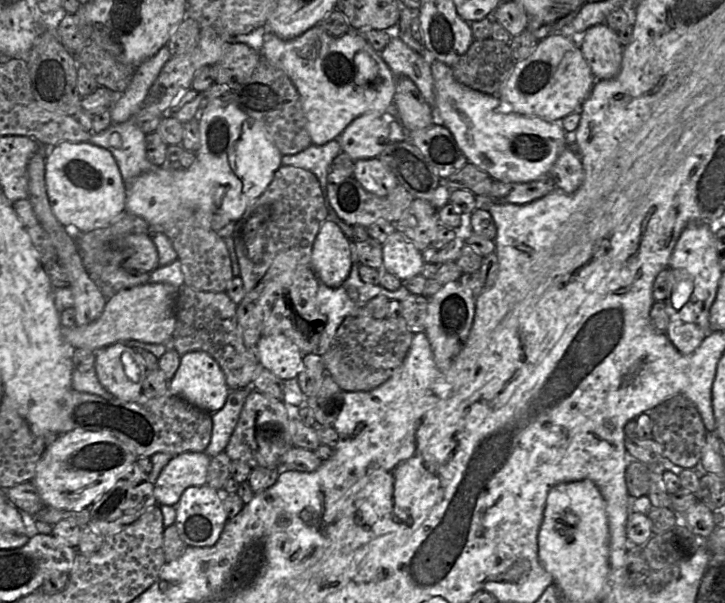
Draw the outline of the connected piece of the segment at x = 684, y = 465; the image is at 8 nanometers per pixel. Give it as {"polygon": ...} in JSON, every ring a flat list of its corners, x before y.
{"polygon":[[676,396,664,401,648,414,652,421,651,439,658,444,661,454,678,467,675,468,675,474,679,475,684,469,699,468,707,430,695,404,683,396]]}

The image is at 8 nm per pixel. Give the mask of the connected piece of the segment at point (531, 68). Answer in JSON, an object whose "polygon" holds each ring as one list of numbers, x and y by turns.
{"polygon":[[554,33,540,40,527,58,515,62,498,96,510,106,512,112,560,124,564,117,581,109,595,81,597,79,580,47,571,36]]}

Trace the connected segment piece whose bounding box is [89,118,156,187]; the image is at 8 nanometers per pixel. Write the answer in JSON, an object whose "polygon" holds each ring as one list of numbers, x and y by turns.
{"polygon":[[133,118,121,124,112,123,100,133,92,133,91,144,111,152,127,187,136,177,156,168,147,158,146,134]]}

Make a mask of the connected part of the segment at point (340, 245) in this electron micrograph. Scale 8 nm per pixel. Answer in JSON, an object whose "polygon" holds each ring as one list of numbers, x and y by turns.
{"polygon":[[331,220,322,224,314,240,311,266,328,287,340,287,349,276,352,266,350,241]]}

